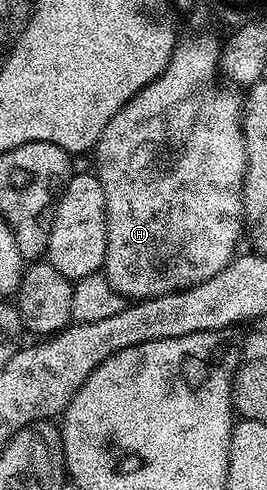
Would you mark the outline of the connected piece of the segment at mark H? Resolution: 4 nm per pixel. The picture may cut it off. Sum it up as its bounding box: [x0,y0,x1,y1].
[93,33,245,301]

